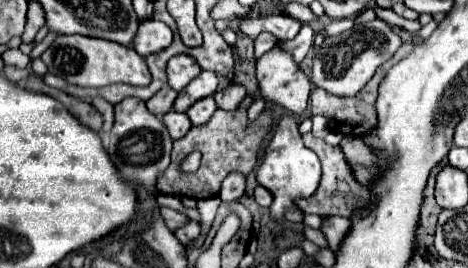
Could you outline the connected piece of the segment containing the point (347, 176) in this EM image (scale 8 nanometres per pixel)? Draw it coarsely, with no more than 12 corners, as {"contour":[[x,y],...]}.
{"contour":[[303,135],[319,155],[323,177],[309,199],[297,199],[303,213],[349,217],[365,203],[339,147]]}

